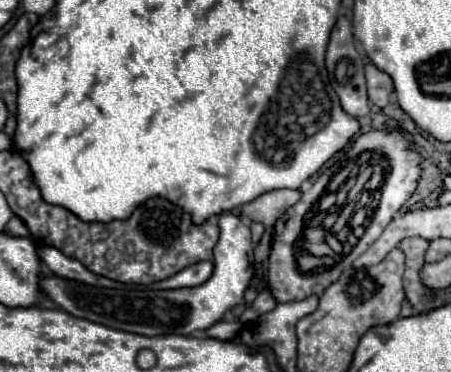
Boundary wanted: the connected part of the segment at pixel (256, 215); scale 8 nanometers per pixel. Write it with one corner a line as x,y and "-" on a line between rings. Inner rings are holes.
272,190
242,206
242,216
264,226
274,226
276,220
300,198
300,190

